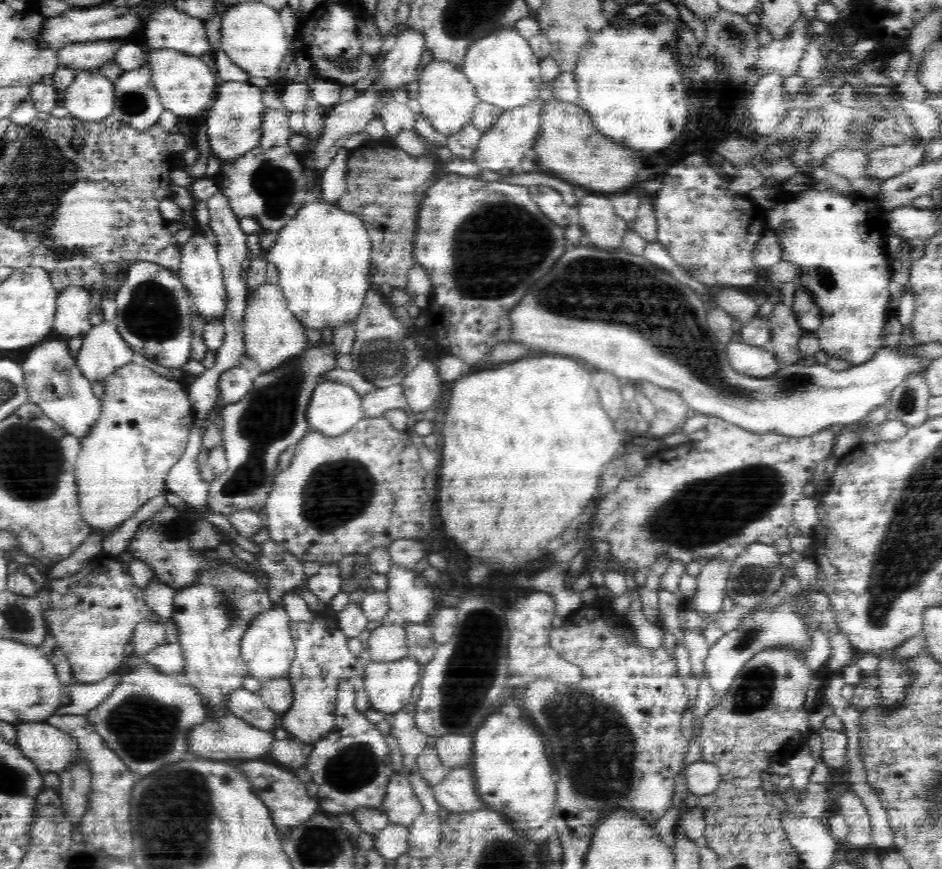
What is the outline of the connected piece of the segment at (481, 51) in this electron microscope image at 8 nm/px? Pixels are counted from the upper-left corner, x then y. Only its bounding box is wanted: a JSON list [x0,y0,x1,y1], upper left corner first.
[462,27,541,111]

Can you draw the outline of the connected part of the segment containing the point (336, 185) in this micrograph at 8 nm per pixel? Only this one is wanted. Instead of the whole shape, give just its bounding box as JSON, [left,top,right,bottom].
[321,148,349,203]

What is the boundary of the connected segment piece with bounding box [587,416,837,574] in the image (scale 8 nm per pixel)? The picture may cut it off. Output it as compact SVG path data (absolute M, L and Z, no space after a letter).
M710 416L708 420L707 437L702 441L689 441L687 444L682 443L678 445L678 448L670 448L670 450L664 450L662 454L656 454L651 457L648 466L640 471L639 474L629 474L622 479L622 482L612 491L606 494L600 502L598 502L598 510L596 510L596 516L592 518L592 530L589 533L587 540L593 540L598 543L608 543L610 545L610 560L614 560L621 564L621 570L628 570L628 573L636 574L636 572L648 572L652 568L652 564L656 560L668 557L671 560L678 560L684 566L688 562L694 562L694 560L704 559L722 559L728 562L740 555L740 552L745 551L750 544L753 543L775 543L779 538L787 537L789 526L795 525L793 516L794 503L797 500L802 500L807 495L804 494L804 485L806 482L812 480L812 474L816 472L818 464L822 460L826 460L832 456L833 448L836 440L837 430L835 428L826 428L814 436L802 436L802 438L796 438L795 436L784 436L782 434L776 434L775 432L764 432L762 434L758 432L750 432L744 430L739 426L730 424L725 420L720 420L717 416Z

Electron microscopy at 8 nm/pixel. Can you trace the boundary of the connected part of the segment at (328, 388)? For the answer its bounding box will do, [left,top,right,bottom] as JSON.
[306,380,364,436]

